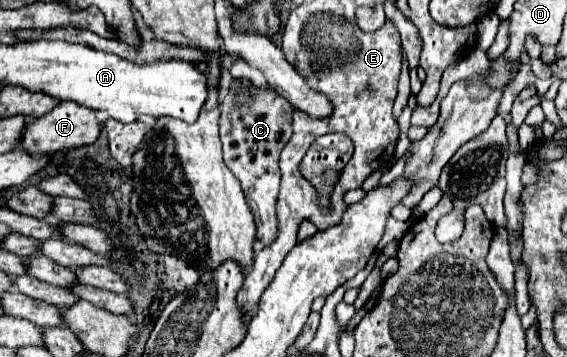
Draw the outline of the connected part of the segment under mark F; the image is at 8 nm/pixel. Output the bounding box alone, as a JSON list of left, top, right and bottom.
[18,102,100,158]

